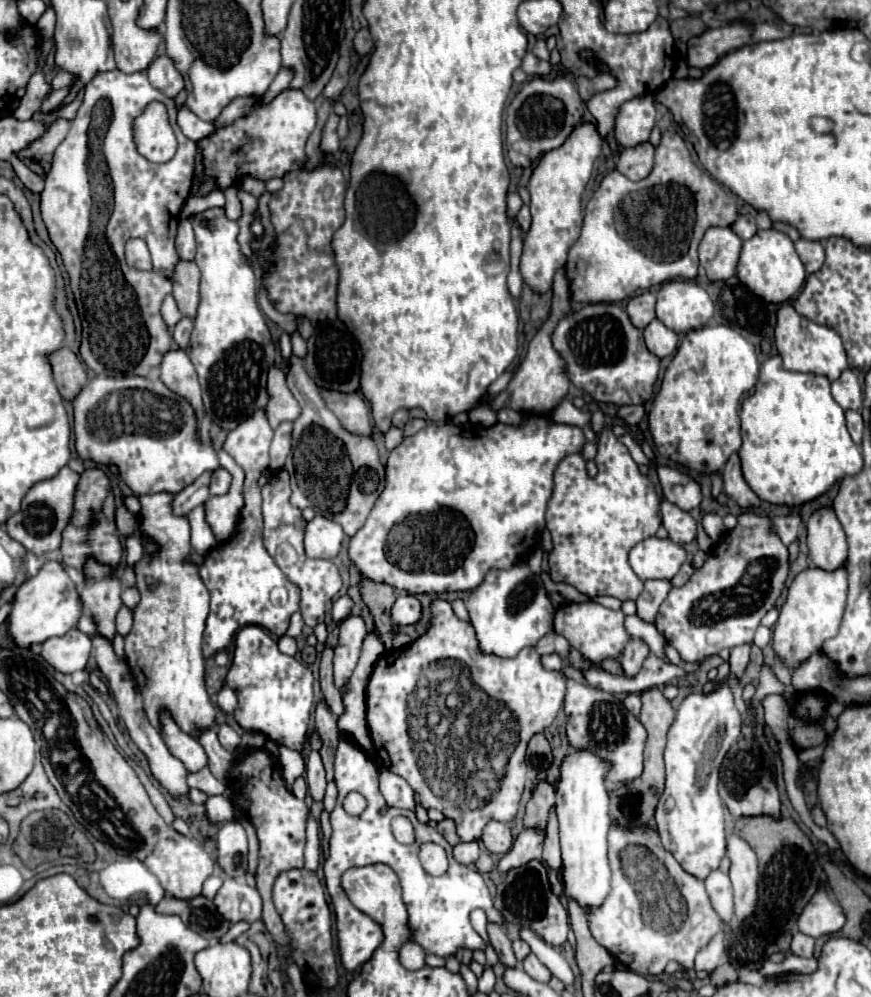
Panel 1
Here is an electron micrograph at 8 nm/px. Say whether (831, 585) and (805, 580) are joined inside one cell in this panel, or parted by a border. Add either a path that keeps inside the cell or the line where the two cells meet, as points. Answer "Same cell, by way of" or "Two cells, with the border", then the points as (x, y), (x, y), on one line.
Same cell, by way of (818, 582)

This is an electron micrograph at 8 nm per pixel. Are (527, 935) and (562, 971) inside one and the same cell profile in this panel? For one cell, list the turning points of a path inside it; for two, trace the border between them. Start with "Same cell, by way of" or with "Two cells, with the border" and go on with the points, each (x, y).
Same cell, by way of (545, 953)

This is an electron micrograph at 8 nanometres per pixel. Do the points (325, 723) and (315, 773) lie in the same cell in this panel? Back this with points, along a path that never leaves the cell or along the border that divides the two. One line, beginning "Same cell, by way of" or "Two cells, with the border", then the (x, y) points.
Two cells, with the border (314, 732), (315, 734), (318, 734), (318, 737), (321, 741), (321, 747), (319, 752), (320, 757), (322, 758), (322, 763), (324, 764), (327, 782)

